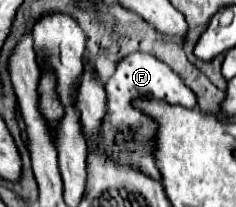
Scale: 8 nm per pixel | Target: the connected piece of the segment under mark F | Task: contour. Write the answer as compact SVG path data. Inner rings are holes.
M135 52L123 58L117 64L117 70L107 80L105 90L109 94L109 114L105 114L105 122L101 122L101 138L89 140L89 148L101 154L111 152L121 162L133 162L133 166L141 166L149 178L157 178L161 182L161 174L157 172L157 162L153 162L153 134L157 134L157 122L133 107L133 100L138 98L161 98L163 102L173 102L179 106L197 106L197 96L181 78L165 66L165 62L155 56Z

